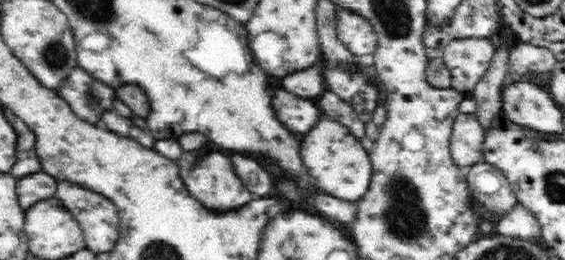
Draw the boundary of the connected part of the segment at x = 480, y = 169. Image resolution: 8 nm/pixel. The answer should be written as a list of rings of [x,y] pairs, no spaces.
[[[483,160],[470,166],[467,187],[473,200],[494,211],[508,211],[517,199],[504,174],[491,163]]]

